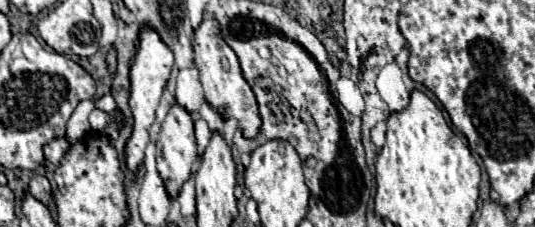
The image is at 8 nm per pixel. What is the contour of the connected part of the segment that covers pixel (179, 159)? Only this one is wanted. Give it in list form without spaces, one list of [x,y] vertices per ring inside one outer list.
[[[179,102],[171,104],[165,120],[161,122],[161,130],[155,140],[155,146],[157,146],[157,170],[165,182],[169,196],[177,196],[181,184],[191,176],[193,162],[199,158],[195,132],[193,132],[193,120],[191,120],[189,112]]]

